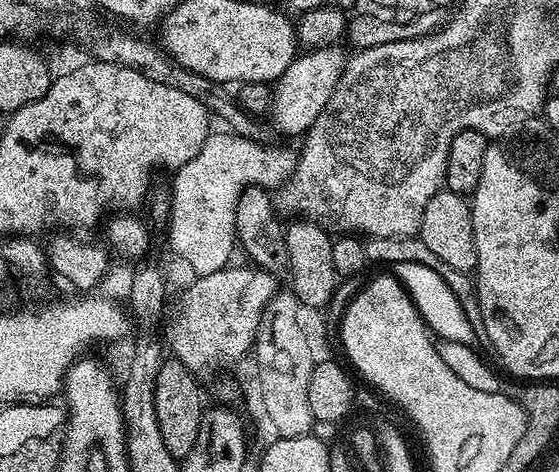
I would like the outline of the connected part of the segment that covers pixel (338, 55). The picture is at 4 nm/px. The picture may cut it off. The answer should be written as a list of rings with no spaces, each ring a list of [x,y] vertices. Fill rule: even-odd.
[[[330,46],[300,53],[289,64],[289,68],[285,68],[283,75],[275,79],[271,92],[269,121],[281,133],[306,135],[317,116],[321,116],[337,88],[340,76],[343,75],[345,54],[341,51],[339,46]]]

